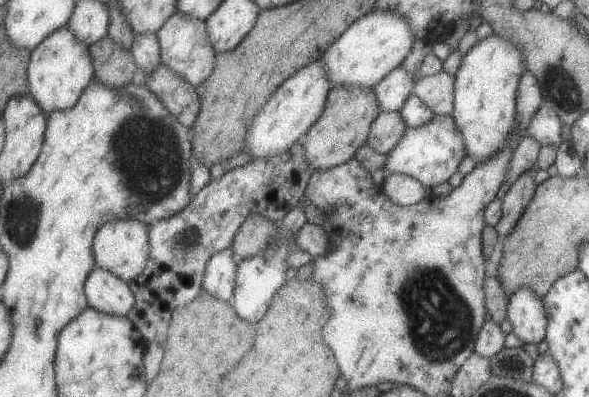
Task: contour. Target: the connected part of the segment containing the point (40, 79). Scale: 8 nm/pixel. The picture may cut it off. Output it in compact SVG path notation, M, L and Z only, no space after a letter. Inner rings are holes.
M69 25L56 31L33 51L29 73L31 95L46 114L75 109L97 78L91 47L80 41Z

